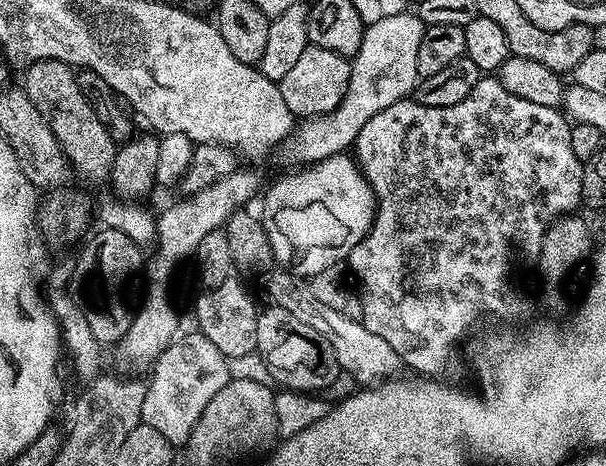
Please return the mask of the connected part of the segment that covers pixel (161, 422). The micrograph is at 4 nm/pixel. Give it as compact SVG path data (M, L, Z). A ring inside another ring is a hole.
M191 333L185 338L183 336L177 337L161 352L151 367L152 380L147 381L146 400L142 400L141 423L150 428L155 428L160 435L166 436L166 440L173 448L183 447L185 442L190 440L194 426L199 417L202 416L206 406L210 404L210 400L213 400L214 396L218 395L218 392L225 388L230 381L229 359L225 358L222 352L218 352L218 348L214 348L214 344L210 344L210 340L206 340L204 334Z

